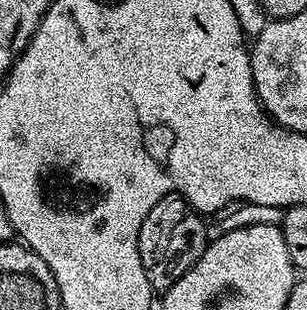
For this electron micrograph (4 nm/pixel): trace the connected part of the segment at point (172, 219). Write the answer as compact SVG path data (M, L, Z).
M169 195L158 203L146 215L142 223L142 231L138 235L138 251L142 259L142 267L148 276L148 284L153 290L169 289L198 259L210 240L210 233L204 230L205 218L188 204L188 198Z

